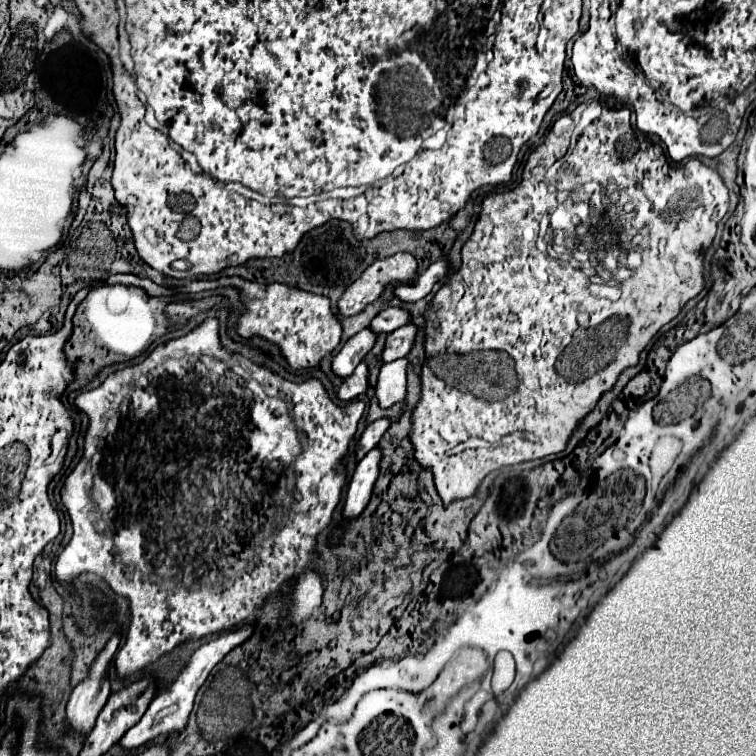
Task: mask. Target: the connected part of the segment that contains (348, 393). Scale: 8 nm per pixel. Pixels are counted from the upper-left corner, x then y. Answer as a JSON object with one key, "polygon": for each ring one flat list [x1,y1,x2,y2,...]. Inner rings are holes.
{"polygon":[[365,363,357,365,355,371,351,373,351,377,347,377,347,379,339,385,339,389,337,389,337,393,335,393,337,399,341,399,341,401,353,401,355,397,363,395,363,393,367,391,367,375,369,375,367,365,365,365]]}

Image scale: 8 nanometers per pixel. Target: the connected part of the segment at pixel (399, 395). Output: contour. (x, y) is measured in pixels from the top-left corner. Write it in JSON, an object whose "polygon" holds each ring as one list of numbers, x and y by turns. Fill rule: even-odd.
{"polygon":[[397,359,381,367,375,385,375,395,381,409,387,409,405,399,405,387,407,387,405,369,407,369,407,359]]}

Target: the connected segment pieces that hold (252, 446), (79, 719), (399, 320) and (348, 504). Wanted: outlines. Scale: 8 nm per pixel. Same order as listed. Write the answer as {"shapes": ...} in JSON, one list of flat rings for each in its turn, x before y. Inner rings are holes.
{"shapes":[[[207,319,205,323,201,323,197,329,193,329,185,337,175,339,175,341,167,343,165,347,155,349,143,363,131,365,123,371,113,373,111,377,105,379,103,385,93,390,84,390,75,399,77,407,89,415,89,433,85,439,85,457,81,459,87,465,87,469,83,469,83,477,87,477,87,487,85,487,83,495,87,497,87,501,71,501,75,507,67,507,73,535,71,541,61,551,61,555,57,557,55,569,57,569,57,579,65,587,71,587,71,579,81,575,81,573,95,573,95,575,103,577,117,595,131,599,131,625,127,631,125,645,121,647,121,655,119,655,119,659,115,659,115,669,117,669,119,677,129,677,133,673,139,673,143,667,155,663,161,655,165,655,167,651,171,651,173,647,177,647,179,643,183,643,187,639,195,641,195,639,201,639,203,635,229,631,241,623,247,623,249,617,255,613,255,609,259,609,263,599,271,591,277,591,285,581,289,581,295,575,299,579,297,579,295,589,291,593,291,611,289,611,291,623,297,625,297,623,305,621,313,613,313,609,317,609,321,605,321,595,323,595,321,577,307,571,305,565,309,561,313,561,311,551,315,545,315,537,319,531,325,531,331,525,333,509,341,499,341,489,345,485,345,469,341,465,341,459,345,457,347,445,355,435,357,423,365,411,365,403,353,401,353,403,347,403,345,407,339,407,333,403,333,399,329,399,327,391,323,389,323,385,317,379,309,379,307,383,293,385,293,387,283,385,281,389,287,391,287,397,301,399,299,405,303,405,307,409,307,415,303,415,303,429,307,429,307,435,303,437,301,431,297,431,297,427,293,423,289,403,285,399,279,399,279,397,267,397,263,387,251,379,251,377,261,377,261,375,257,375,257,369,269,371,269,368,255,365,251,361,239,361,239,355,225,353,219,347,217,327,219,327,217,319],[143,365,155,365,155,369,145,371],[145,395,157,395,157,407,155,407,155,399,153,399,153,401,145,403,145,409,141,409,141,413,137,415,133,409,133,397,137,397,137,403,139,403,139,399]],[[113,633,107,645,95,657,87,677,81,679,73,687,71,699,67,703,67,723,69,727,73,727,75,731,83,735,87,735,93,729,95,719,111,693,111,681,107,677,107,667,117,651,119,641,121,641,121,635]],[[387,307,375,315,375,319,369,323,369,329,375,331,377,335,379,333,391,333,397,327,407,325,409,319,411,319,411,315,407,311,403,311,401,307]],[[371,449,355,467,355,473,347,485,347,495,343,503,343,521,353,521,363,513,365,505,369,503,373,483,379,475,379,459,381,459,381,449]]]}

